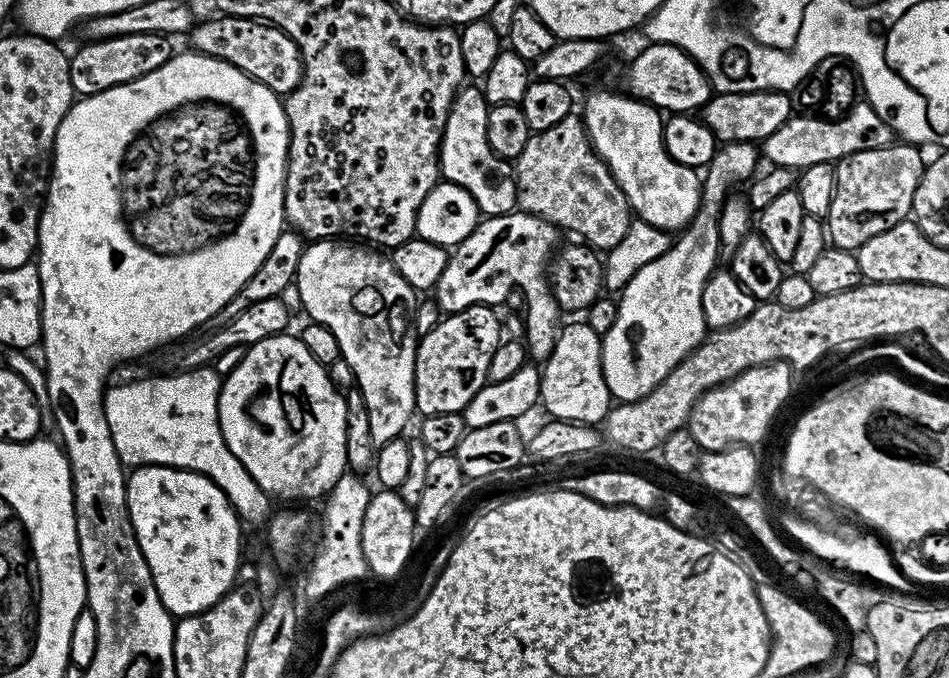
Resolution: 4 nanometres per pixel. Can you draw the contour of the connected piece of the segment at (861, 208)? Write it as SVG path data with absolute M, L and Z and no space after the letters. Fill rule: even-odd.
M894 142L885 148L862 150L835 161L836 189L826 217L826 236L831 247L849 250L858 249L867 240L874 238L874 234L882 234L882 230L890 230L890 226L894 226L912 216L914 194L918 190L919 180L923 178L926 167L926 160L920 157L919 150L921 151L921 149L915 143L913 144Z

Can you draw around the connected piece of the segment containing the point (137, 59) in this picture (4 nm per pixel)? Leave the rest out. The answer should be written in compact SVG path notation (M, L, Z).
M159 32L122 34L105 40L89 40L81 43L79 45L81 48L76 53L73 51L70 56L73 93L81 97L93 96L150 74L170 55L170 49L164 43L166 43L165 37Z

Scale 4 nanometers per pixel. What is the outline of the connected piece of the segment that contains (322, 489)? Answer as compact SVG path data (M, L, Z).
M289 334L271 336L262 342L251 345L245 351L242 362L233 372L227 373L223 377L220 386L220 403L218 404L218 414L220 415L220 429L222 438L228 447L228 456L236 459L241 464L243 471L250 478L254 478L256 485L267 492L269 497L281 496L284 500L312 500L315 496L319 498L327 497L332 488L338 482L338 478L345 475L349 467L348 462L348 401L338 389L332 385L332 380L328 377L329 369L323 364L319 364L314 358L314 354L304 345L303 339L296 340Z

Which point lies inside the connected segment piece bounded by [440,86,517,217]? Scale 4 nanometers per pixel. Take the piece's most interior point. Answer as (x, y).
(465, 157)

